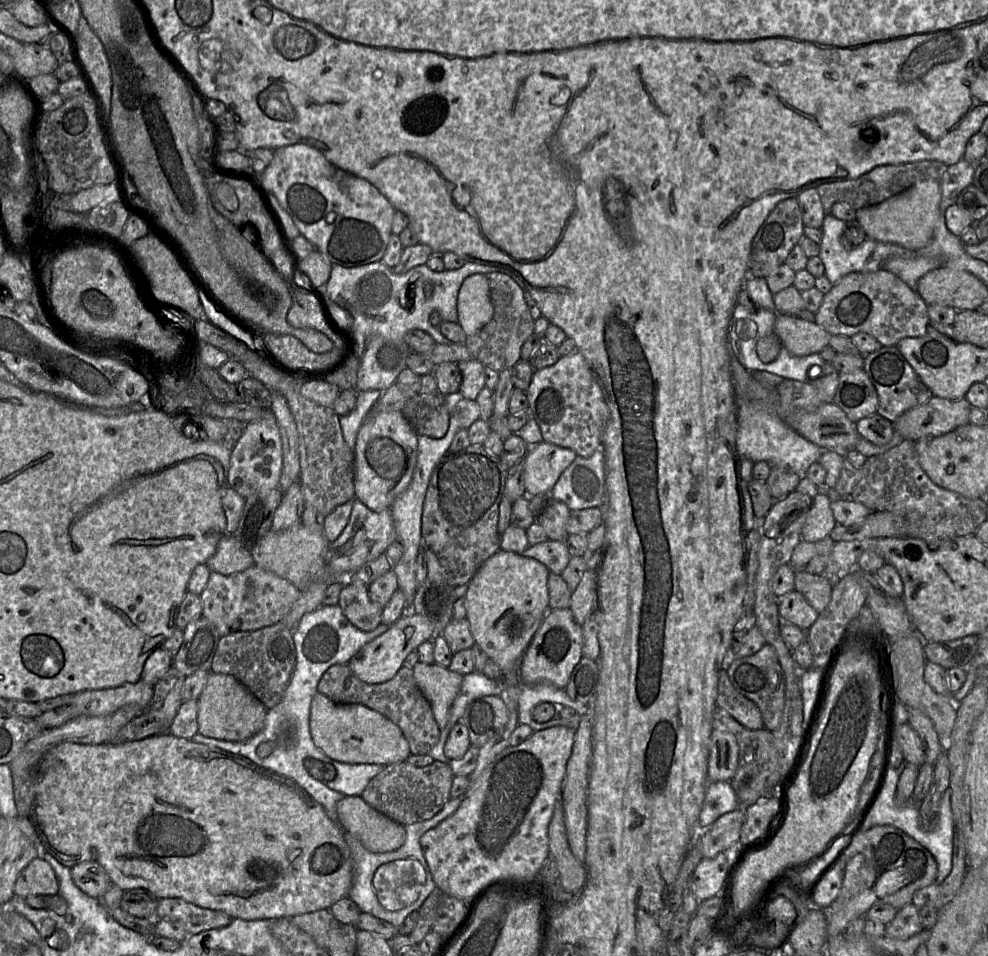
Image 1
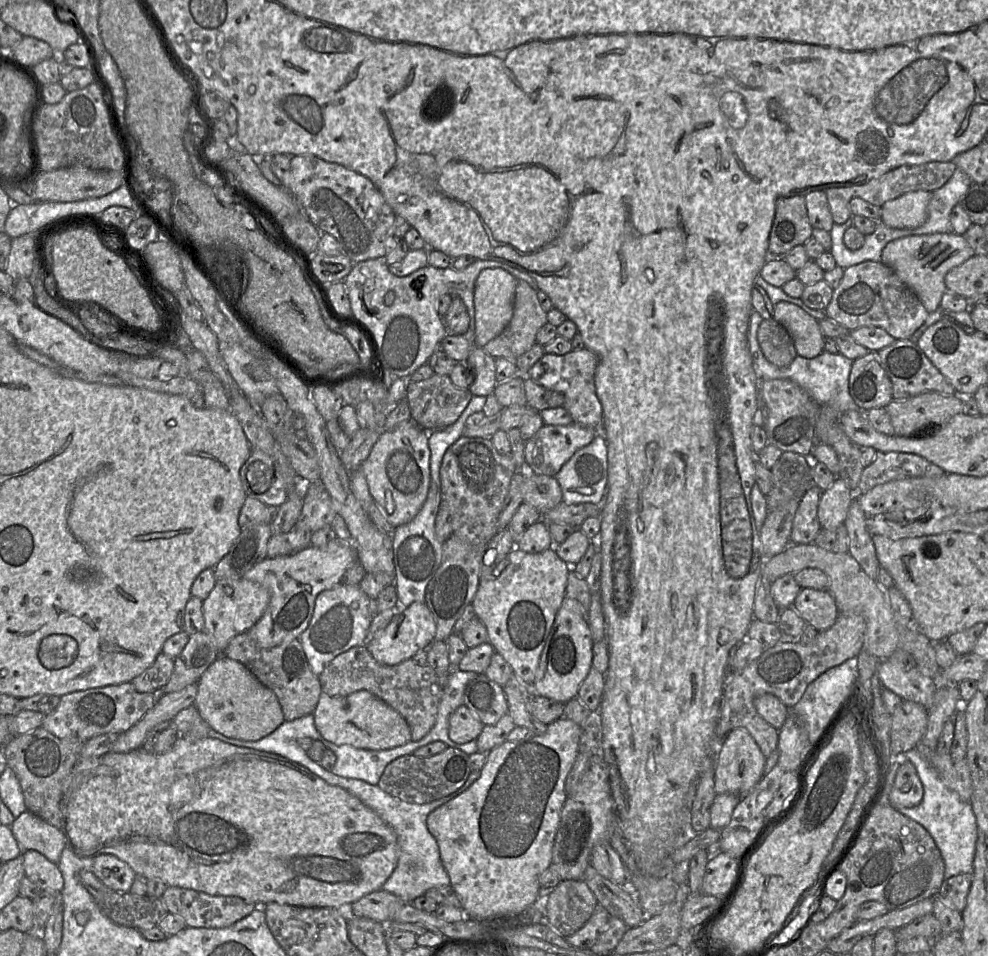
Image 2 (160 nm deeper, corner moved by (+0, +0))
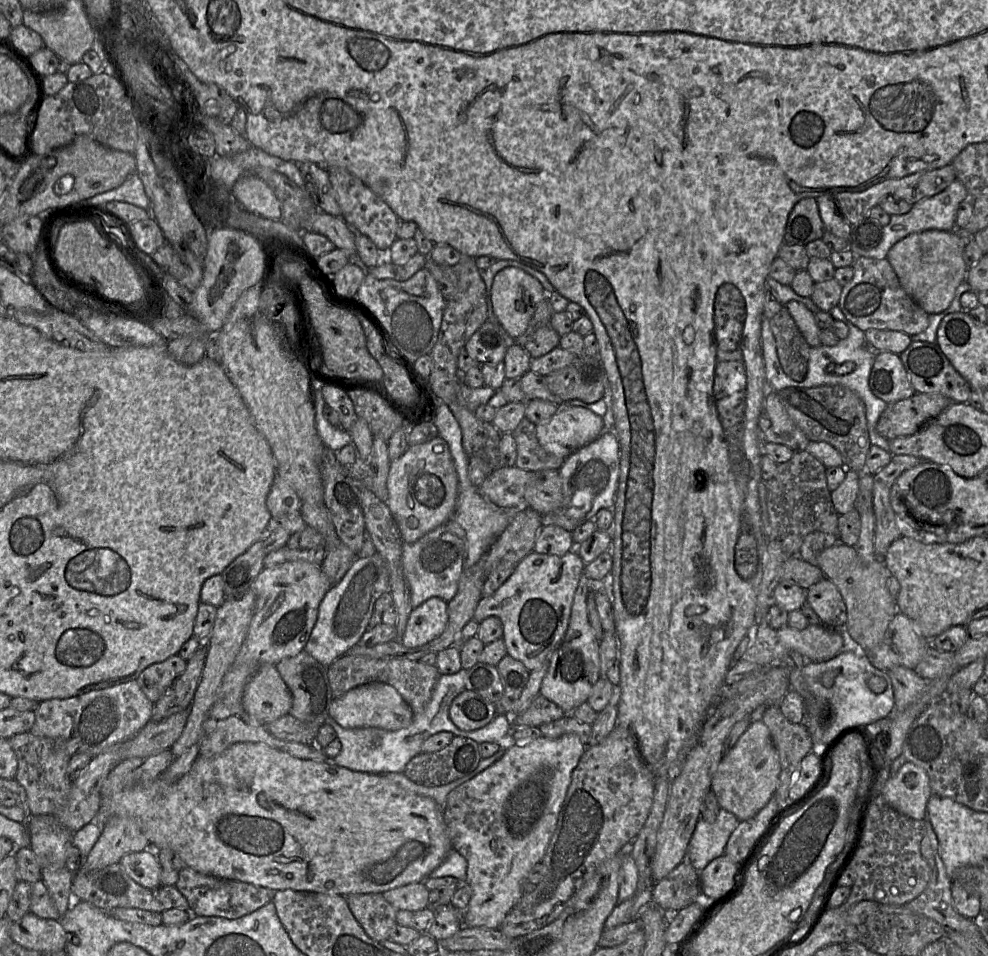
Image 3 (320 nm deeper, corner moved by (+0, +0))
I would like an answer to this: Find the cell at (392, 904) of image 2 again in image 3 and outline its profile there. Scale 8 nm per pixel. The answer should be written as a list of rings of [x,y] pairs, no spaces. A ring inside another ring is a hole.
[[[423,882],[409,883],[382,894],[396,910],[417,911],[429,906],[429,890]]]

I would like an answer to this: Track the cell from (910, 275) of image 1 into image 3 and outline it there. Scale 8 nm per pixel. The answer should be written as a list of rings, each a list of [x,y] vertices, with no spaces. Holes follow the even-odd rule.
[[[927,230],[906,236],[894,244],[886,259],[906,293],[929,315],[945,311],[957,288],[966,281],[969,267],[964,260],[966,236],[959,231]]]

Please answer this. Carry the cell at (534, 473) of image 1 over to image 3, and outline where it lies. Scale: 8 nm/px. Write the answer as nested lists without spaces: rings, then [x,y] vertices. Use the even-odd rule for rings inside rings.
[[[562,407],[550,419],[536,425],[542,448],[562,459],[597,439],[605,431],[602,417],[585,407]]]

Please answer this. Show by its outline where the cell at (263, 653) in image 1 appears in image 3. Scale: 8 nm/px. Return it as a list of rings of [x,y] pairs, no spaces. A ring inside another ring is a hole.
[[[303,650],[296,656],[281,660],[276,664],[276,669],[292,694],[292,705],[288,714],[312,728],[319,729],[326,724],[329,708],[334,699],[327,667]]]

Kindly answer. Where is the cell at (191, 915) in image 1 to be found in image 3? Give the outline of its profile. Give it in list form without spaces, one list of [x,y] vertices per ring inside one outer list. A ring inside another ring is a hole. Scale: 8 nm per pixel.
[[[184,867],[178,872],[175,887],[187,900],[191,916],[226,919],[237,919],[257,910],[271,902],[277,892],[245,882],[202,874],[189,867]]]

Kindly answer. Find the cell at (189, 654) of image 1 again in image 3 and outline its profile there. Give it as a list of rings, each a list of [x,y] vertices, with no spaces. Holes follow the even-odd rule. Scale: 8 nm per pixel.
[[[202,645],[187,661],[185,671],[154,704],[151,721],[160,722],[173,714],[188,710],[192,702],[207,657],[207,647]]]

